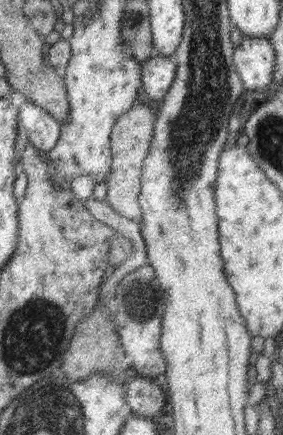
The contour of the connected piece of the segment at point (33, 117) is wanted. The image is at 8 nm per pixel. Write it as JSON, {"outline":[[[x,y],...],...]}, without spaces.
{"outline":[[[26,102],[19,106],[19,126],[27,131],[27,139],[46,153],[55,148],[61,136],[61,123],[37,104]]]}

